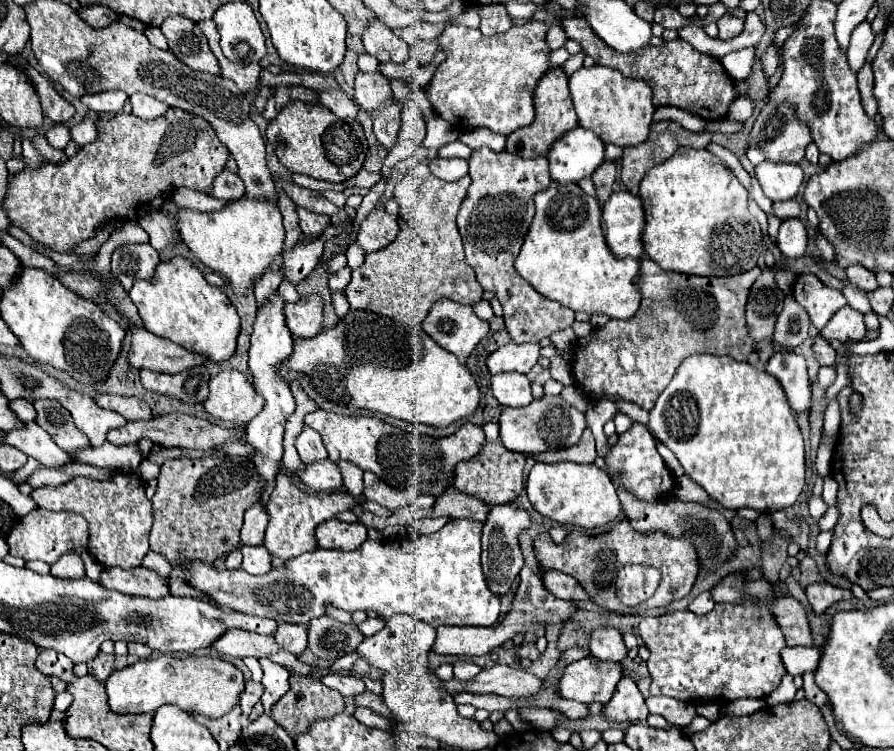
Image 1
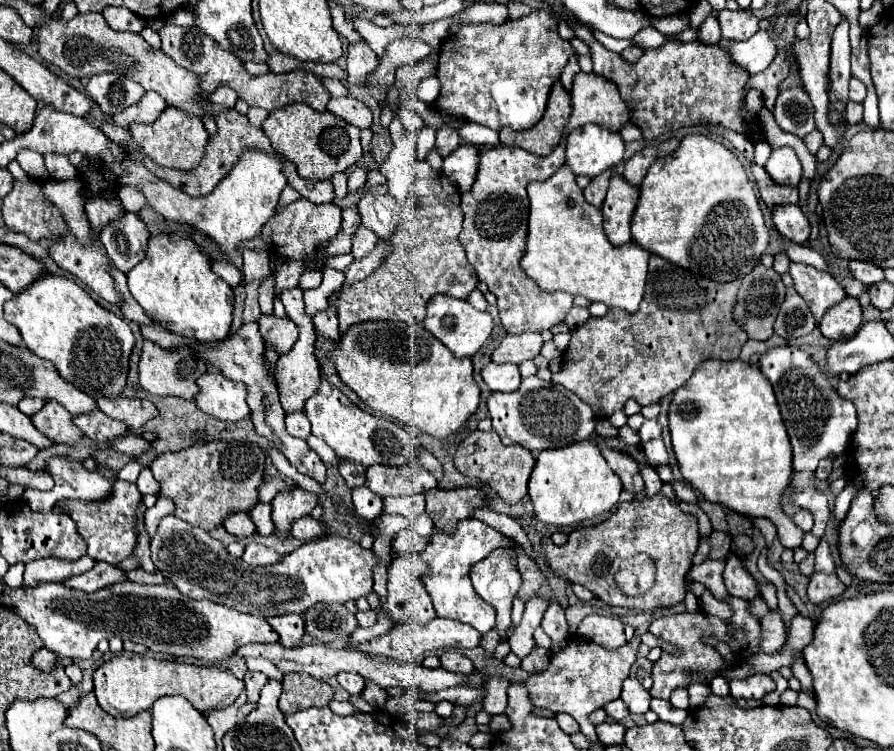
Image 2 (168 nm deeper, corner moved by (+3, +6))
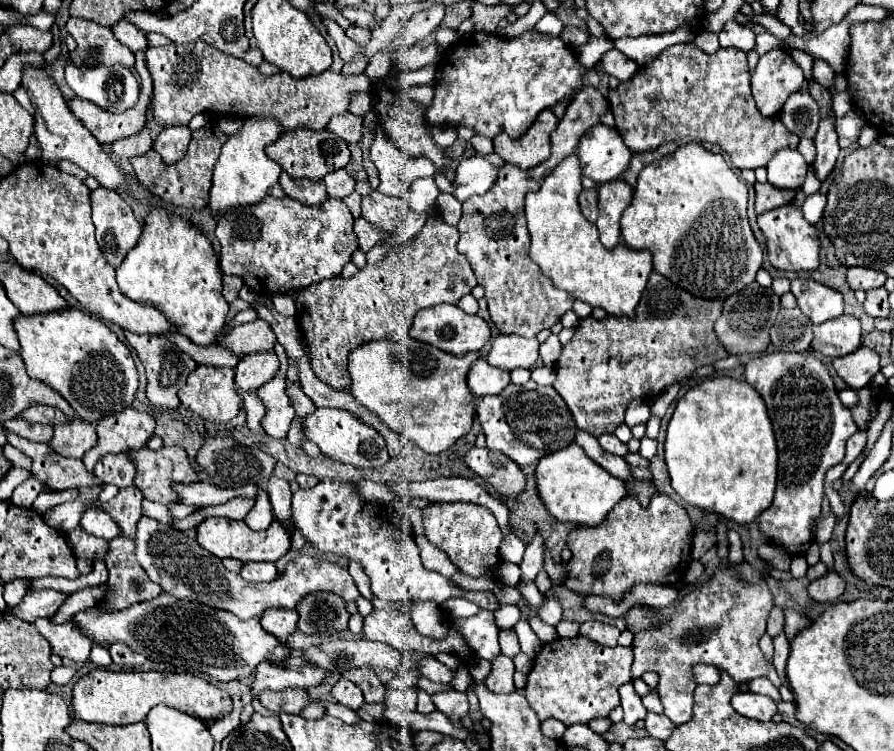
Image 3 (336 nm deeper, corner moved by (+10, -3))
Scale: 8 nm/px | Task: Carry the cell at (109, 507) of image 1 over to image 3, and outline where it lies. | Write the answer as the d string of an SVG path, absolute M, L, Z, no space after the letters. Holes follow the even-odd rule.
M81 527L69 531L67 539L69 539L69 547L77 555L89 555L93 559L105 557L105 551L109 549L109 543L105 543L105 539L97 539L95 535L89 535L87 531L83 531Z

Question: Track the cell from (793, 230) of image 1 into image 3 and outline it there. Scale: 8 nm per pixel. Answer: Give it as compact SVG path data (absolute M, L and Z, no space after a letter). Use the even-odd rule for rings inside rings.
M793 203L777 207L773 211L757 215L757 225L763 231L769 261L779 271L813 271L819 267L819 231L815 225L807 223L801 209Z

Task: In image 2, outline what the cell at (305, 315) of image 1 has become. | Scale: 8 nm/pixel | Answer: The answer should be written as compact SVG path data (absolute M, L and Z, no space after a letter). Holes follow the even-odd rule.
M262 314L258 318L258 324L262 338L268 338L268 342L276 344L276 350L280 350L280 354L288 352L298 340L298 326L290 318L280 318L276 314L270 316Z

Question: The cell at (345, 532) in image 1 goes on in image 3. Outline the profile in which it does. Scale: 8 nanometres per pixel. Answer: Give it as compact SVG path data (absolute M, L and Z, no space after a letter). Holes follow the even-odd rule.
M211 517L197 527L197 543L205 547L209 553L217 555L219 559L233 557L239 561L277 561L287 553L291 537L279 523L271 523L271 527L265 531L251 531L243 521Z

